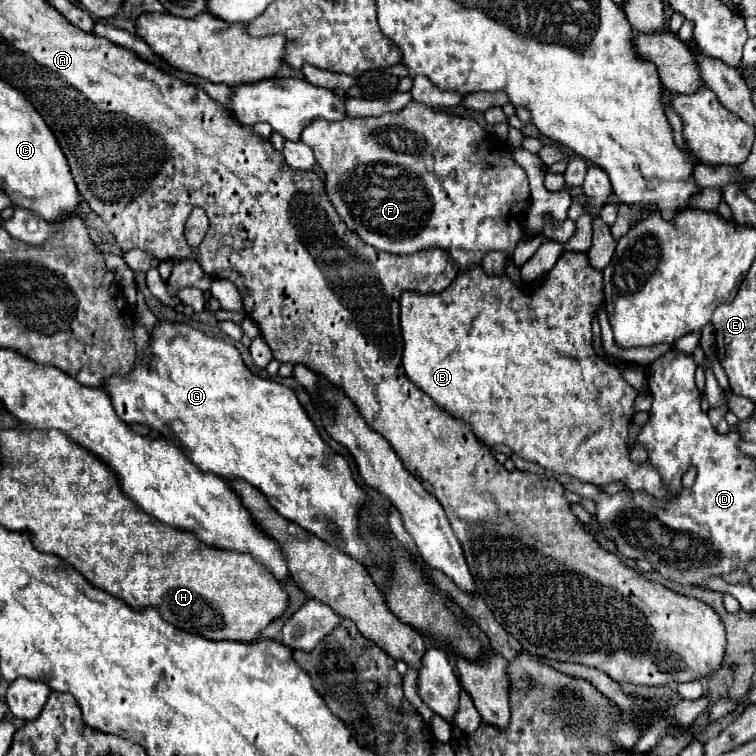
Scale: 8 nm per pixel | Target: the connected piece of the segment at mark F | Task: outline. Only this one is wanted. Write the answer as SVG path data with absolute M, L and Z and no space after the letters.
M410 102L408 106L404 106L398 112L388 112L382 116L372 116L372 118L344 118L342 122L324 122L324 120L316 120L312 124L308 124L304 130L304 134L300 134L300 140L304 144L308 144L314 152L316 164L322 168L324 172L324 184L326 184L326 194L332 200L338 216L344 220L344 224L356 232L366 244L382 250L382 252L390 252L390 254L416 254L420 250L426 248L442 248L444 252L448 252L452 256L452 260L458 264L460 270L464 270L470 264L480 264L480 260L492 252L492 250L500 250L504 254L512 254L518 246L518 242L528 234L526 228L526 216L528 210L532 206L530 200L530 188L528 188L528 176L524 172L522 166L518 166L514 162L514 158L502 150L502 144L496 142L492 138L492 134L488 130L484 130L476 120L472 118L462 118L462 116L452 116L448 112L442 110L434 110L434 108L426 108L422 104Z

